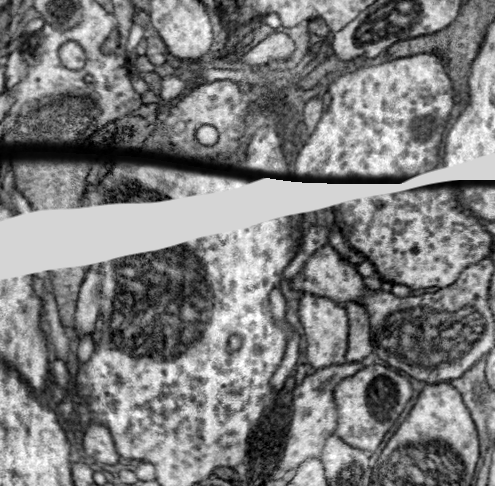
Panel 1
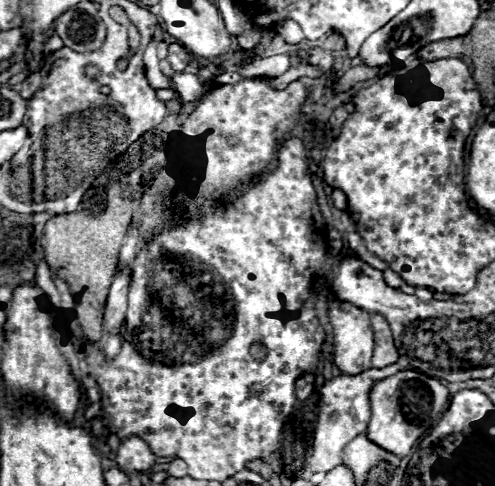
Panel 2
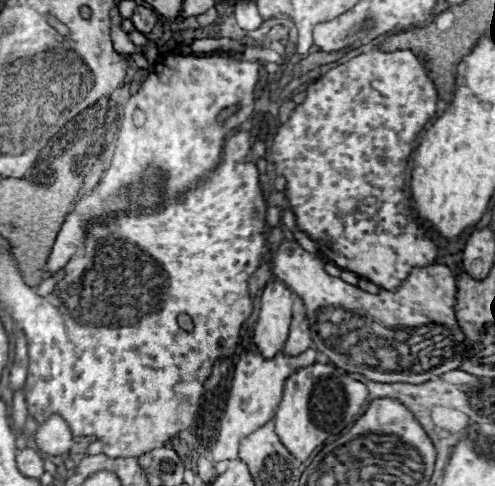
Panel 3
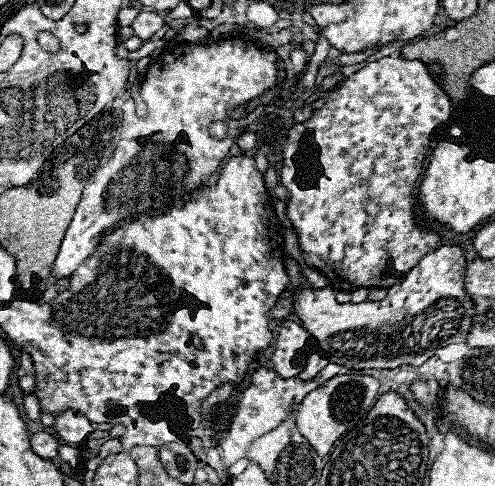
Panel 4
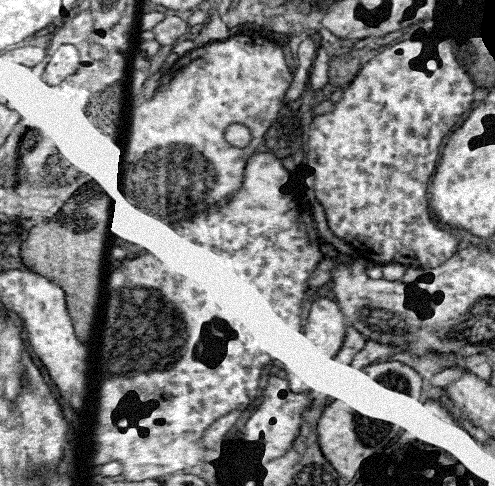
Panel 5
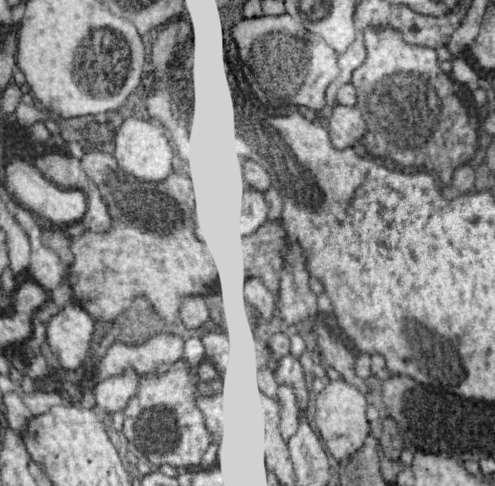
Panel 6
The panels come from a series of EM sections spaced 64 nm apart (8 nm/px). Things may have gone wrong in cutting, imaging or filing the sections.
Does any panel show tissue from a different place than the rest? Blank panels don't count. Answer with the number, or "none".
6

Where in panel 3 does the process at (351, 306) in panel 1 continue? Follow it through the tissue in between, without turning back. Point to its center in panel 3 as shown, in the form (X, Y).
(299, 335)

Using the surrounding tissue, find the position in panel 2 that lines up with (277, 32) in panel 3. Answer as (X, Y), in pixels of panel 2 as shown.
(325, 44)

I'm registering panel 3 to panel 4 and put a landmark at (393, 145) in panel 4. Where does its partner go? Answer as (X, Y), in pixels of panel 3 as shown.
(380, 137)

